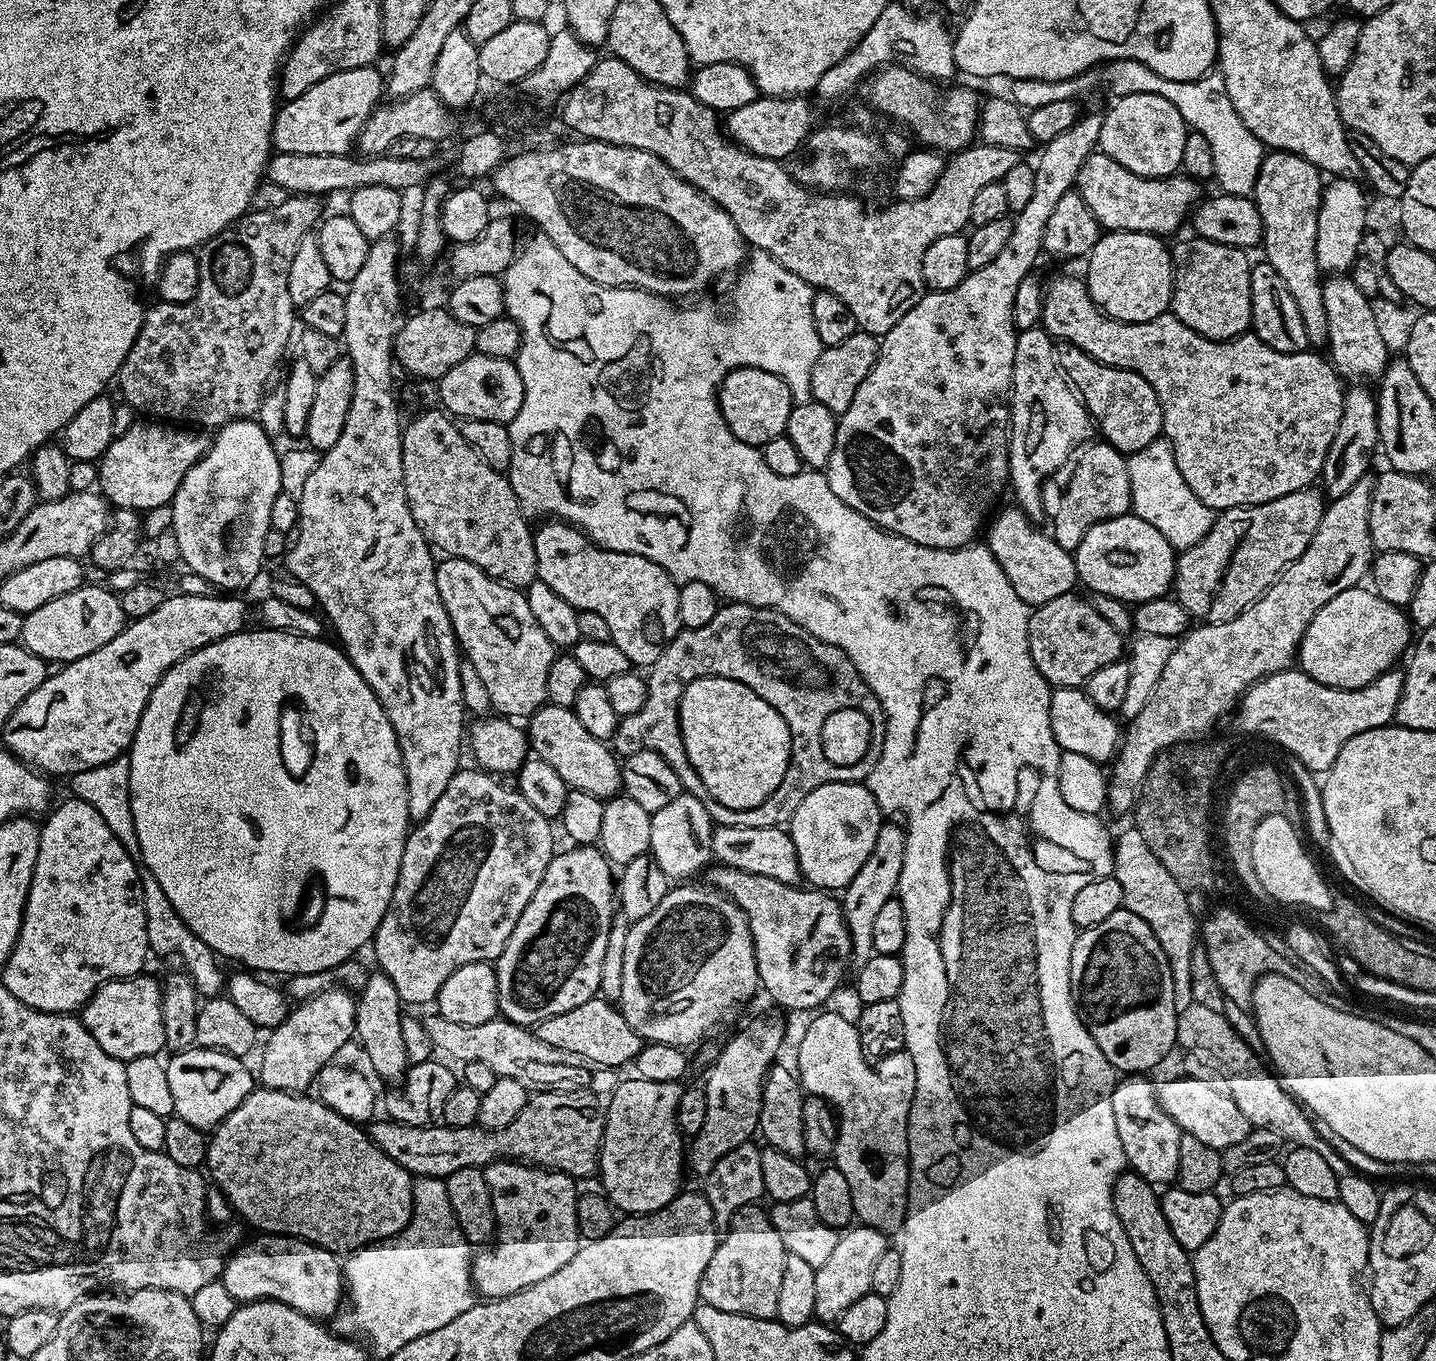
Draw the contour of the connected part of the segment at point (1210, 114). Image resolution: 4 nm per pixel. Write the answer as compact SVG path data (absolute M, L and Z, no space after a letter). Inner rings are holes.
M1219 70L1192 80L1192 120L1187 125L1210 142L1210 151L1214 153L1214 180L1220 183L1219 191L1229 196L1251 197L1266 146L1248 129L1246 122L1242 122L1238 110L1234 110L1234 102L1230 102L1230 94L1226 94L1226 82Z

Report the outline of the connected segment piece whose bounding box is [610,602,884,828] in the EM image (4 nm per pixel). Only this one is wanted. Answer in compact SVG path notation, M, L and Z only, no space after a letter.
M725 603L706 622L706 626L684 628L662 650L659 658L650 666L647 673L648 693L642 710L629 716L622 716L610 741L611 747L621 757L638 754L650 750L662 758L678 774L680 787L689 796L700 796L702 785L694 766L688 763L687 752L683 746L683 734L680 732L679 703L682 702L685 685L703 676L721 676L744 683L764 698L785 719L792 739L792 755L781 785L778 786L768 800L757 808L734 809L724 808L723 804L709 799L708 812L717 825L754 826L755 828L779 828L787 825L792 819L794 810L802 806L806 794L814 794L818 786L826 786L834 782L864 782L872 773L872 765L880 761L884 749L884 711L880 700L866 686L866 682L858 674L854 662L846 658L838 646L822 642L814 638L802 626L790 622L786 614L776 612L772 608L759 608L749 604Z

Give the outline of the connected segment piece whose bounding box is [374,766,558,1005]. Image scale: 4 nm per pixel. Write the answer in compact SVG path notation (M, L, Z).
M461 767L454 774L454 778L450 778L446 790L442 790L442 798L438 798L438 802L434 802L434 810L430 810L430 814L426 814L426 818L419 821L409 831L406 846L402 850L402 866L398 870L398 882L394 886L392 901L374 937L374 945L376 944L375 967L389 976L405 1005L431 1005L442 990L442 982L446 982L446 978L450 978L450 974L454 974L454 970L458 970L470 962L482 962L483 960L495 962L500 957L510 934L514 934L514 926L518 926L518 918L522 918L522 910L526 910L526 906L534 898L534 890L538 890L558 848L555 838L552 837L553 821L549 817L538 814L538 810L534 810L534 806L530 806L530 802L526 802L526 798L515 787L507 788L506 785L496 781L499 779L495 775L477 770L475 767L472 768Z

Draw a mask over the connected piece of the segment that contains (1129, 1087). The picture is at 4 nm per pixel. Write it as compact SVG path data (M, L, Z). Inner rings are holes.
M1128 1074L1124 1080L1112 1089L1112 1105L1114 1106L1114 1126L1118 1130L1118 1142L1122 1142L1124 1159L1127 1167L1137 1172L1144 1180L1153 1186L1168 1186L1175 1181L1178 1174L1178 1142L1182 1135L1179 1126L1160 1108L1156 1097L1156 1084L1148 1081L1149 1077L1144 1074Z

